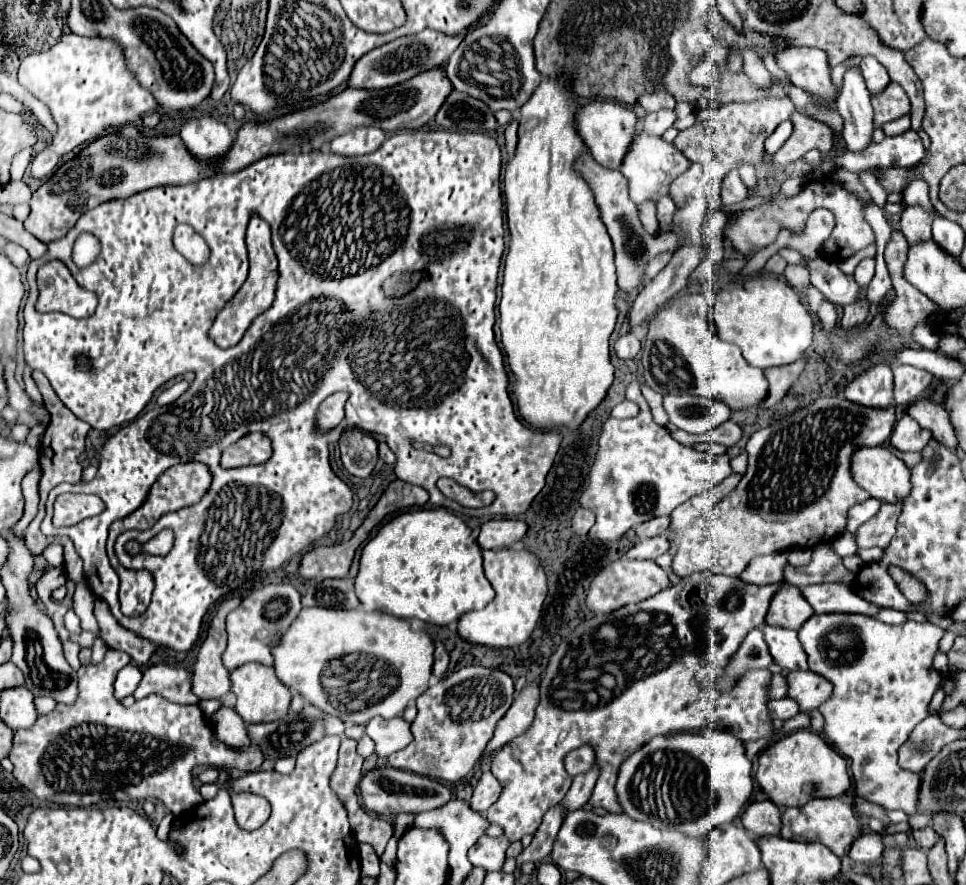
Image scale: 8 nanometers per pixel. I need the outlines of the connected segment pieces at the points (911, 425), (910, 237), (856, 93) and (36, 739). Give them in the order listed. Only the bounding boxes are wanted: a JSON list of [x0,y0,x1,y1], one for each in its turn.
[[890,414,932,452],[900,206,934,246],[838,68,872,152],[8,650,264,816]]

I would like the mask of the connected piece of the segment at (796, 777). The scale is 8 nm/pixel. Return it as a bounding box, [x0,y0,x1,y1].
[756,730,850,806]

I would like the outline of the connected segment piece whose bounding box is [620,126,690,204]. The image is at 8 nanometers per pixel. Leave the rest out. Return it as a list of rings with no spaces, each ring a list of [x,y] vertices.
[[[638,126],[638,140],[630,144],[630,152],[626,152],[626,160],[622,162],[620,172],[628,180],[632,202],[642,204],[644,200],[658,200],[662,194],[668,194],[670,182],[680,176],[688,166],[690,162],[686,160],[686,156],[682,156],[682,152],[678,152],[678,148],[672,146],[672,142],[650,136],[642,130],[642,126]]]

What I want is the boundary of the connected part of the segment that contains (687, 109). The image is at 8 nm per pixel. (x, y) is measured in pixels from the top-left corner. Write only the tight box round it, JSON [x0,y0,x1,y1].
[674,102,698,130]

